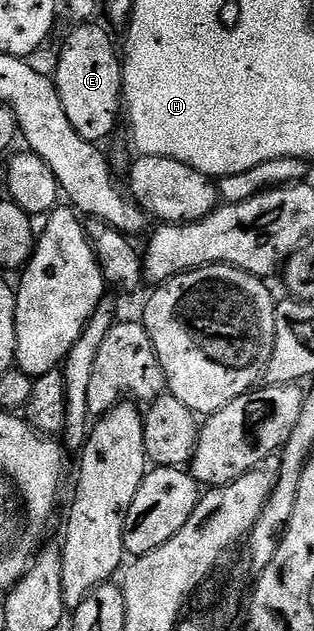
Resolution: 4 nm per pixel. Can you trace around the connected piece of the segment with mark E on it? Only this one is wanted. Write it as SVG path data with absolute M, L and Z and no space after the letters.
M80 24L77 25L76 29L66 40L66 43L62 46L62 55L58 58L58 71L53 71L52 77L55 84L58 86L58 91L60 92L60 100L64 104L64 112L68 115L68 120L72 124L72 128L76 128L76 132L80 132L80 136L84 140L95 144L102 144L102 141L113 132L118 126L118 114L120 118L120 111L123 109L124 103L122 101L122 64L120 61L120 54L114 51L114 42L101 30L100 27L94 26L98 24Z

